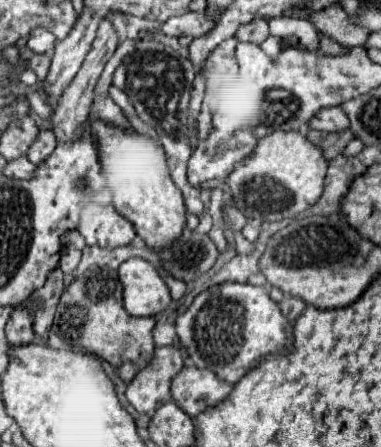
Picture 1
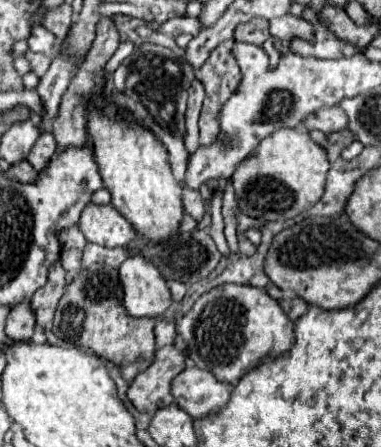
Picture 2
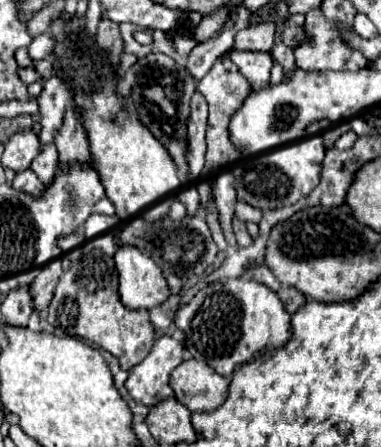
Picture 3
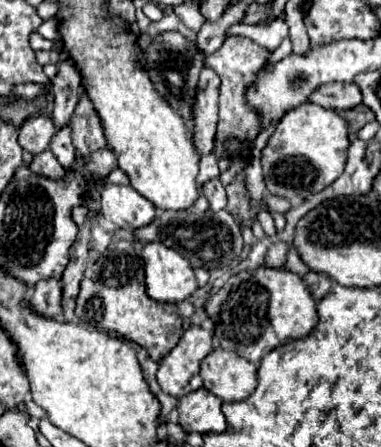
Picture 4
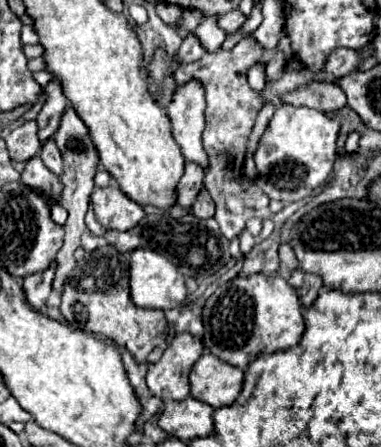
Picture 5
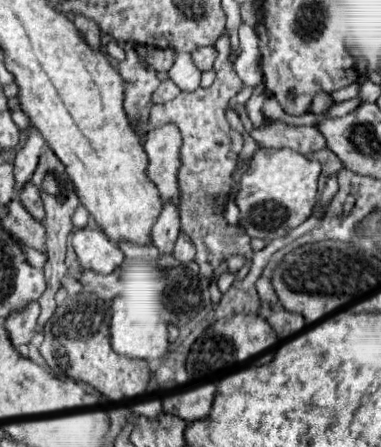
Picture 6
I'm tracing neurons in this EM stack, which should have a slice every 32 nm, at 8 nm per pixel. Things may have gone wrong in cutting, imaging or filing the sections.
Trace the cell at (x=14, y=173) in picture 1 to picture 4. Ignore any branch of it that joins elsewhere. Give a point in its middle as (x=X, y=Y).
(x=45, y=164)

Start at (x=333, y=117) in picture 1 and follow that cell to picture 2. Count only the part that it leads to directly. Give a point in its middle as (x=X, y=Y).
(x=334, y=119)

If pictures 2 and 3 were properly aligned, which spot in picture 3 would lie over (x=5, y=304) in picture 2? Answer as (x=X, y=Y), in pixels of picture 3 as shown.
(x=0, y=293)

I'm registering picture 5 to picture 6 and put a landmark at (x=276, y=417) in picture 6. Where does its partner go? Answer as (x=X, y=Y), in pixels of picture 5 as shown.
(x=304, y=402)

